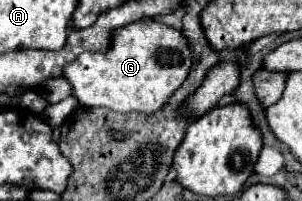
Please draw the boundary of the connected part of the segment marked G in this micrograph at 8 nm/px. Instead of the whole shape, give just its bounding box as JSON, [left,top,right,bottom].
[63,21,193,113]

